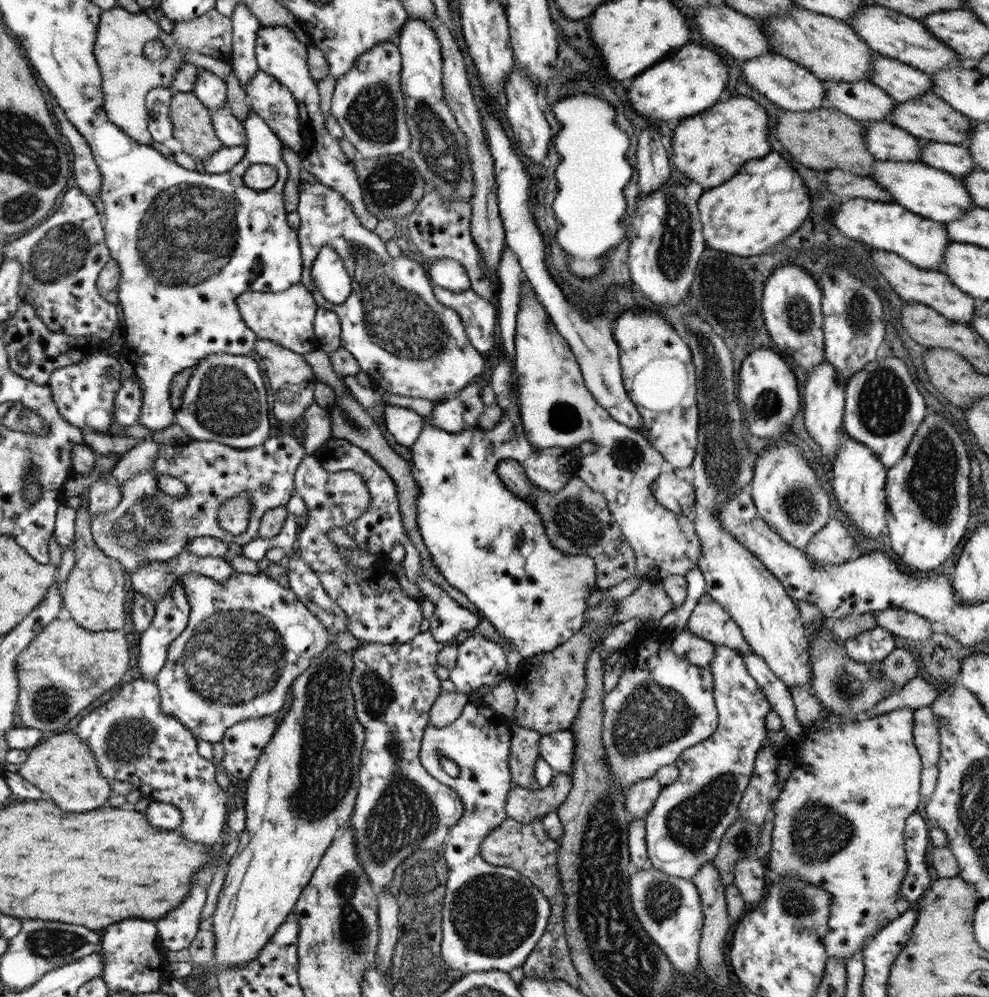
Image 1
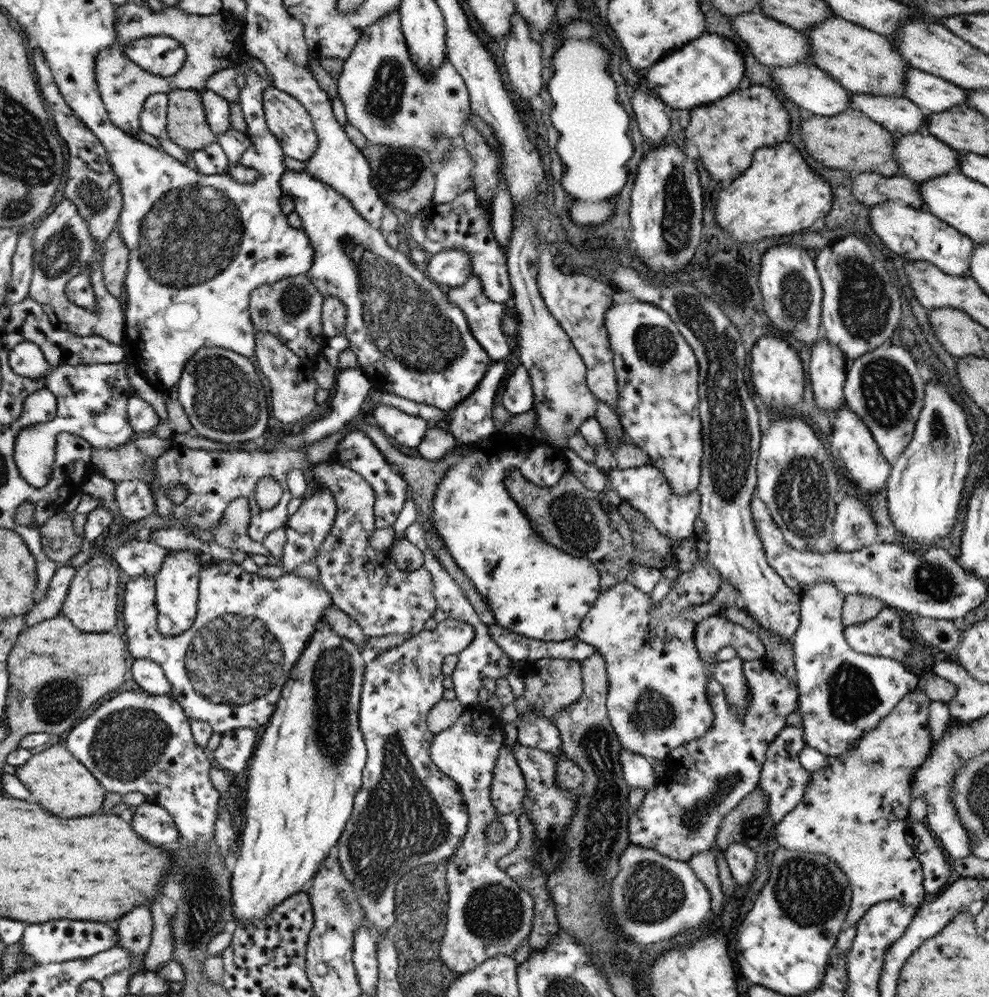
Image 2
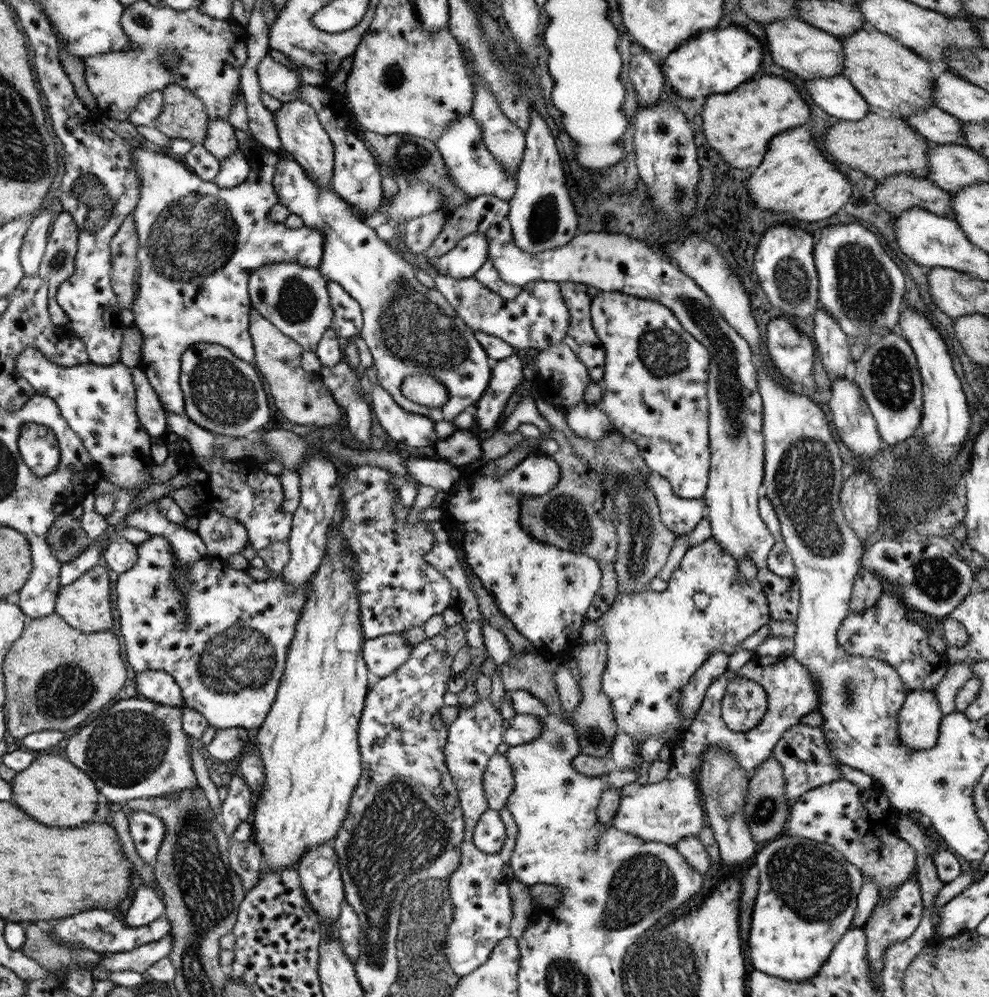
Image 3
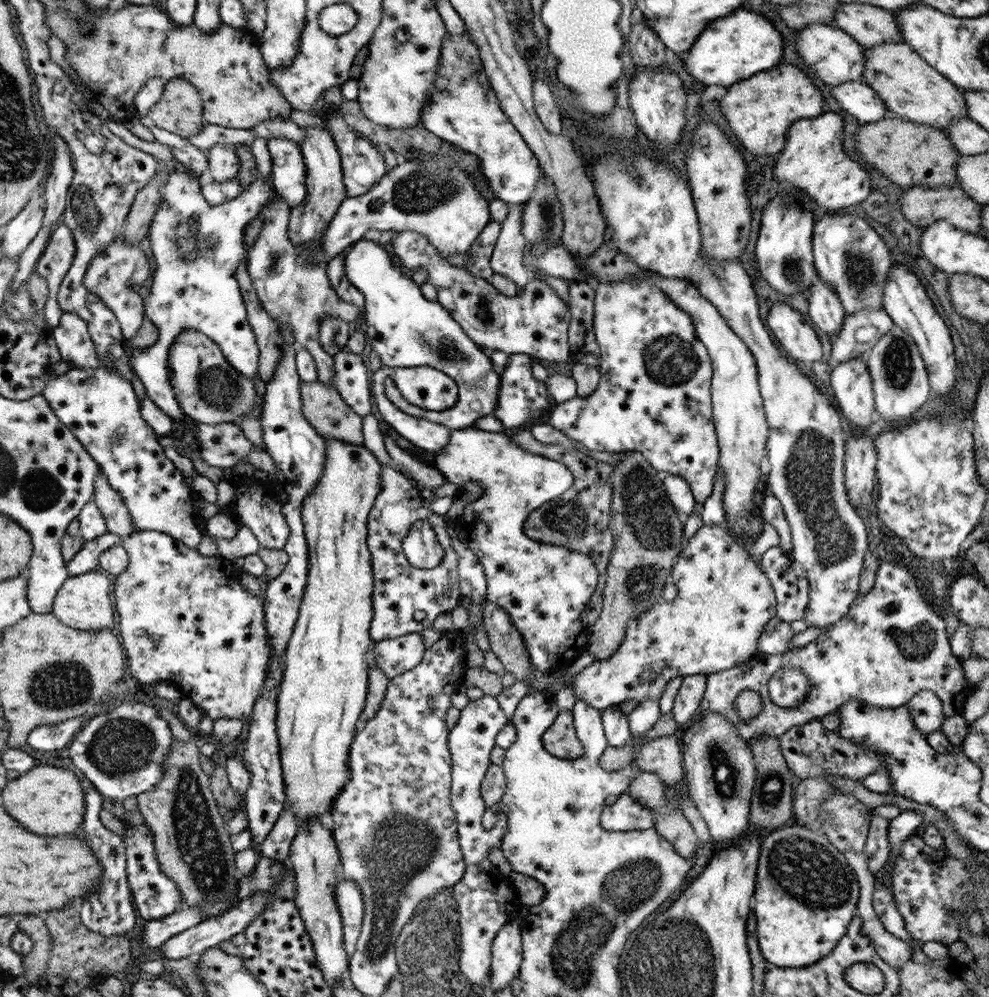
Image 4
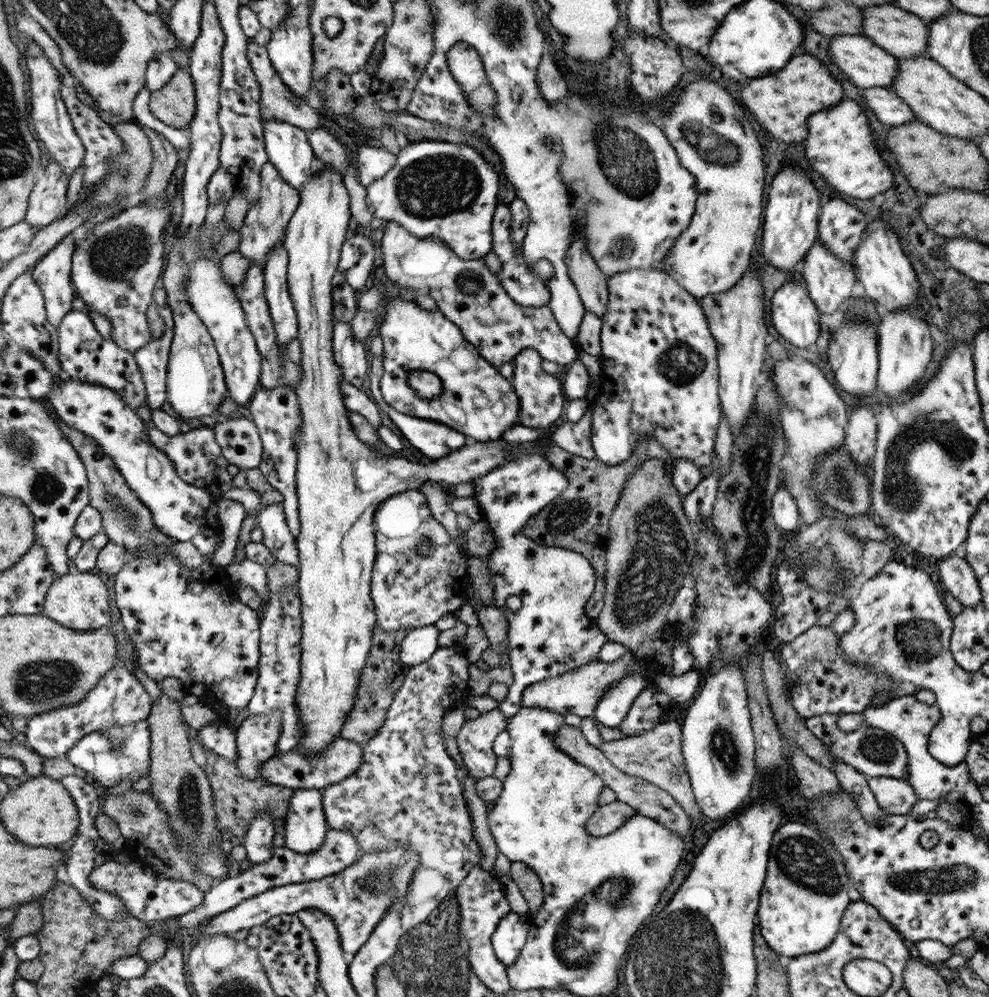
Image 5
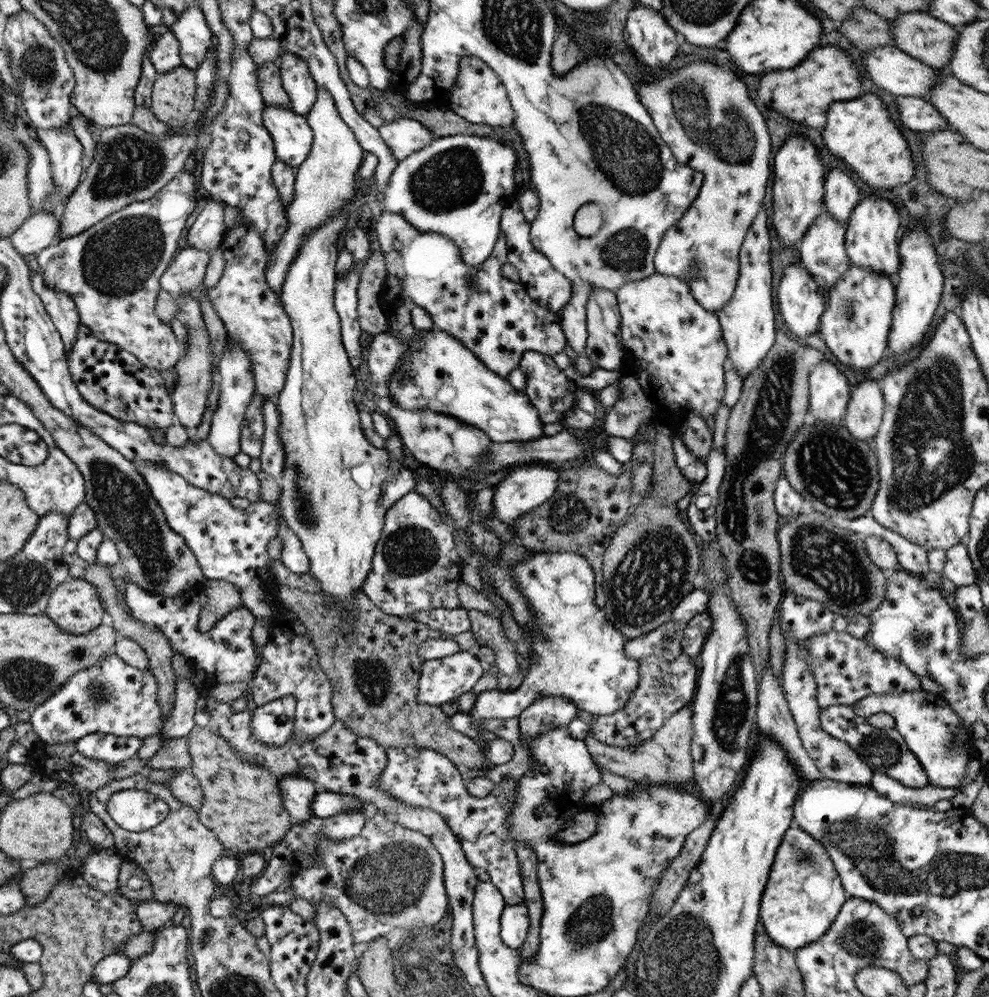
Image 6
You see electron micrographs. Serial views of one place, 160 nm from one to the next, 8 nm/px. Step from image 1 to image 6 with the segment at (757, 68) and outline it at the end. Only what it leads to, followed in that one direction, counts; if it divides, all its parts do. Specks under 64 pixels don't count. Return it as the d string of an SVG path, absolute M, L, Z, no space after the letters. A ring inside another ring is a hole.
M897 96L896 103L902 124L910 130L936 132L950 128L948 121L923 98Z

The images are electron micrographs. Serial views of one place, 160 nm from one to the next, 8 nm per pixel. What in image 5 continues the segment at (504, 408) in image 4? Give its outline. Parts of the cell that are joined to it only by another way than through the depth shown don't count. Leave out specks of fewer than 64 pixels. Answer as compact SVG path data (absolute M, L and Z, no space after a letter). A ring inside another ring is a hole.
M524 349L513 358L513 361L514 374L510 381L513 384L515 393L518 395L521 406L519 424L533 429L548 429L562 416L562 410L565 409L568 402L560 376L548 374L542 368L543 358L534 349Z

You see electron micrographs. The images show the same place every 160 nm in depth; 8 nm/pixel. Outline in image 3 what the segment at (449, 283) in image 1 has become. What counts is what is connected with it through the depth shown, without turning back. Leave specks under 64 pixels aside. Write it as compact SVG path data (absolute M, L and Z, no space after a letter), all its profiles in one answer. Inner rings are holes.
M472 233L457 242L457 245L448 249L442 256L438 256L435 269L440 275L451 276L452 278L472 278L483 264L487 261L488 239L484 233Z

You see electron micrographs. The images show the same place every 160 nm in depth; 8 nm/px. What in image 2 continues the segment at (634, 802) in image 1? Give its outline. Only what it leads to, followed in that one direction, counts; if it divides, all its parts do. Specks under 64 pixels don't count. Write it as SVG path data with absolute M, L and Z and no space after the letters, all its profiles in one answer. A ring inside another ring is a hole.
M619 749L621 773L627 785L651 791L660 782L655 777L651 760L628 749Z

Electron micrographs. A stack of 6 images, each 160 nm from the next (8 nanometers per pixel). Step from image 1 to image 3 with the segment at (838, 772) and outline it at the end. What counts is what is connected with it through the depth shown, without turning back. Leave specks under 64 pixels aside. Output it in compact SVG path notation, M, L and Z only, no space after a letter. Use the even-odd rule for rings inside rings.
M909 691L899 712L899 739L912 750L932 748L943 715L933 691ZM844 778L829 782L810 789L808 793L802 794L794 804L790 805L789 817L785 828L788 835L809 838L811 841L818 841L832 845L838 852L841 852L848 862L855 864L863 874L870 875L874 880L879 892L886 887L900 888L901 884L911 877L916 869L917 856L913 846L910 846L898 834L898 817L902 811L895 809L888 800L885 789L879 782L871 788L862 790L854 783Z

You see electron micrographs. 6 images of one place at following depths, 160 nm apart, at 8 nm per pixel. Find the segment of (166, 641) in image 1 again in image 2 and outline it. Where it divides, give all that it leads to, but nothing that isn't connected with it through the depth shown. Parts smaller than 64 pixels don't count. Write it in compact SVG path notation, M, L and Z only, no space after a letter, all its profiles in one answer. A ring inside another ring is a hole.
M173 550L167 554L160 572L155 576L156 583L156 607L159 611L157 616L158 630L164 636L178 636L192 628L196 620L199 596L200 553L189 550ZM135 659L132 676L139 688L148 694L170 695L173 689L162 667L150 659Z

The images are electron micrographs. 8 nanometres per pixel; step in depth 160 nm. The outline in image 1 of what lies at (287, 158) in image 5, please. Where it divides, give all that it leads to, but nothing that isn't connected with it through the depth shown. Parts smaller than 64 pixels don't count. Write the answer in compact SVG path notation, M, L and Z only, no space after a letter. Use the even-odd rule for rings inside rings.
M302 183L299 186L299 205L296 209L300 216L300 227L297 230L297 235L301 239L301 253L304 255L304 275L301 277L301 283L307 287L314 295L313 297L317 301L317 305L321 308L329 308L333 310L339 318L341 324L341 346L352 353L352 356L358 361L359 370L368 374L369 381L373 384L376 390L382 390L383 392L388 391L392 394L400 394L400 396L412 396L412 398L428 398L433 403L439 400L448 399L449 397L454 397L462 389L465 389L470 383L479 379L480 372L484 368L484 358L482 353L475 347L472 346L470 342L469 335L465 331L465 323L458 314L456 309L447 307L436 297L436 292L432 292L432 284L430 284L430 279L426 276L424 268L418 264L418 258L416 260L410 260L410 255L400 256L392 258L388 252L386 252L386 244L384 244L384 239L380 237L376 230L368 230L363 224L360 223L359 218L354 215L352 211L352 205L342 198L342 195L333 188L327 187L322 183ZM323 246L331 246L336 252L339 253L342 262L344 263L344 269L346 273L350 275L352 280L351 283L351 293L350 296L344 302L333 303L325 297L320 291L320 288L313 282L312 271L314 261L316 260L318 253L321 252Z

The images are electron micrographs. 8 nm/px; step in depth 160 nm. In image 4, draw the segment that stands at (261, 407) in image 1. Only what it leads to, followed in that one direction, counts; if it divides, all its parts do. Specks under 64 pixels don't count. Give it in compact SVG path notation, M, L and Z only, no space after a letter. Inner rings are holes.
M186 329L170 348L170 366L173 390L176 397L180 399L181 409L188 421L193 419L196 423L211 425L227 422L236 423L239 426L240 420L246 417L257 417L256 414L250 414L256 404L256 390L252 380L246 380L246 384L236 384L236 382L244 382L241 371L232 366L224 351L209 335L202 334L196 329Z

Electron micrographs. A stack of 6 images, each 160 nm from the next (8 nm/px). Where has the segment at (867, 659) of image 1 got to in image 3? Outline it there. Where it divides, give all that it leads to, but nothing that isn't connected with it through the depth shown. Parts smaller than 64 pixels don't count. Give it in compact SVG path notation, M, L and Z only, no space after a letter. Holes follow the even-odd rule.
M884 586L878 602L857 613L848 613L838 627L836 635L838 644L848 653L855 656L877 658L890 664L900 675L906 690L933 691L945 678L949 662L944 654L932 650L928 633L922 625L906 617L906 608L900 601L898 593L892 586Z

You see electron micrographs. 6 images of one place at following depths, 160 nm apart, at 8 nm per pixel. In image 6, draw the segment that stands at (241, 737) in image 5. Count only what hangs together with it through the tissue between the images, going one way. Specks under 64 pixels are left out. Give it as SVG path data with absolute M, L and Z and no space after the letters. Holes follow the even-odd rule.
M290 695L259 706L251 718L254 738L267 745L282 746L289 739L295 722L296 705L296 698Z

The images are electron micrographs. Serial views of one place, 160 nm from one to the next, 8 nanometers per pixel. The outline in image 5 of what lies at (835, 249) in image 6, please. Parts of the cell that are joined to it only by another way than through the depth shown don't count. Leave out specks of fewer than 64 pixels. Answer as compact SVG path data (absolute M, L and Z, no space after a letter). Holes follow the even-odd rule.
M818 238L816 244L806 253L802 266L804 266L802 268L802 283L816 308L824 315L838 312L844 301L852 299L850 292L857 281L855 272L841 258L831 253L830 250L822 248Z

